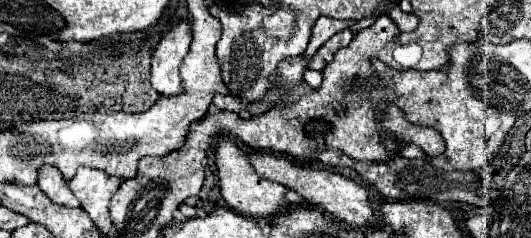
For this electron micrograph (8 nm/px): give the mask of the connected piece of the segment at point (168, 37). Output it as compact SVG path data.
M187 20L175 24L157 44L151 58L151 84L163 96L173 96L181 92L179 66L189 50L193 36Z

